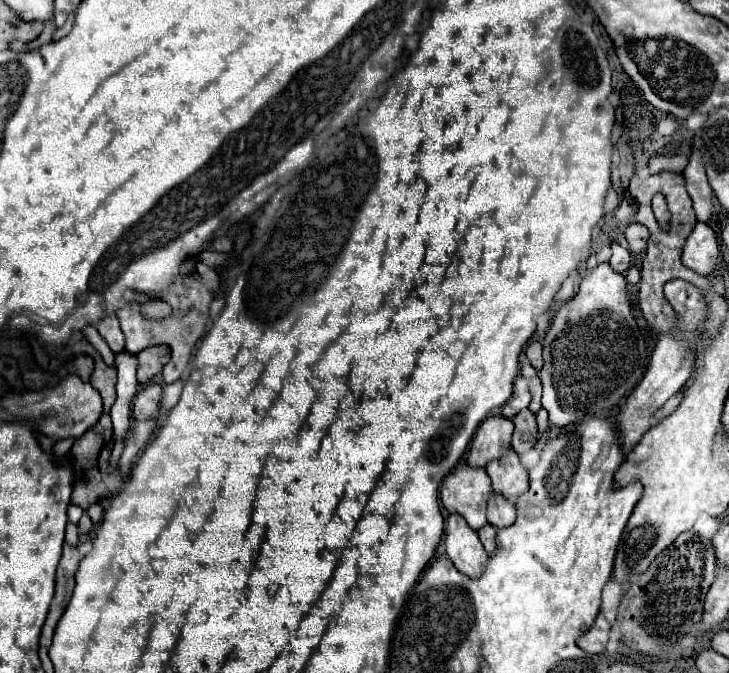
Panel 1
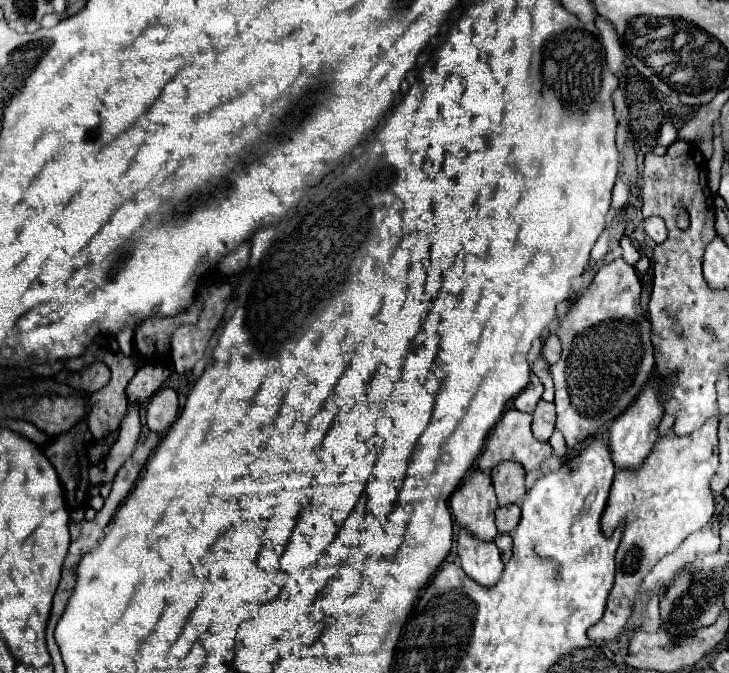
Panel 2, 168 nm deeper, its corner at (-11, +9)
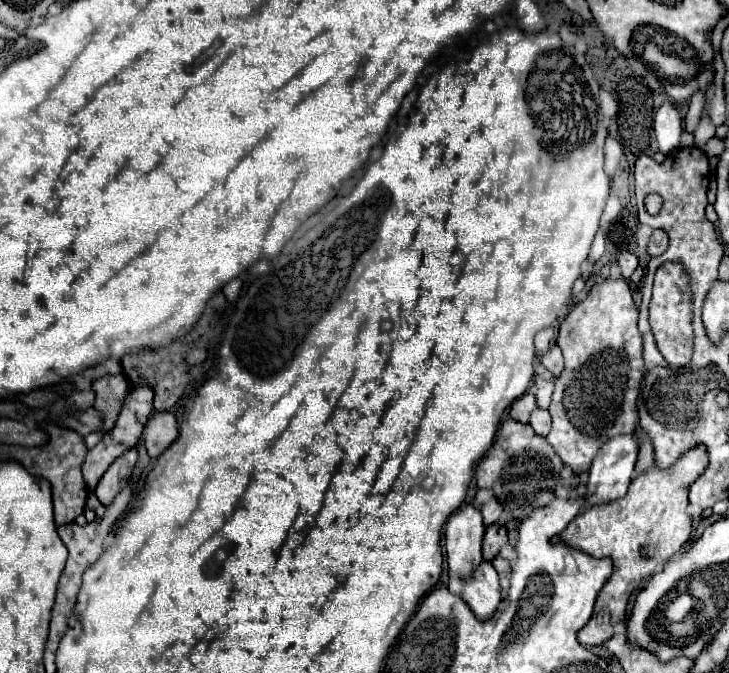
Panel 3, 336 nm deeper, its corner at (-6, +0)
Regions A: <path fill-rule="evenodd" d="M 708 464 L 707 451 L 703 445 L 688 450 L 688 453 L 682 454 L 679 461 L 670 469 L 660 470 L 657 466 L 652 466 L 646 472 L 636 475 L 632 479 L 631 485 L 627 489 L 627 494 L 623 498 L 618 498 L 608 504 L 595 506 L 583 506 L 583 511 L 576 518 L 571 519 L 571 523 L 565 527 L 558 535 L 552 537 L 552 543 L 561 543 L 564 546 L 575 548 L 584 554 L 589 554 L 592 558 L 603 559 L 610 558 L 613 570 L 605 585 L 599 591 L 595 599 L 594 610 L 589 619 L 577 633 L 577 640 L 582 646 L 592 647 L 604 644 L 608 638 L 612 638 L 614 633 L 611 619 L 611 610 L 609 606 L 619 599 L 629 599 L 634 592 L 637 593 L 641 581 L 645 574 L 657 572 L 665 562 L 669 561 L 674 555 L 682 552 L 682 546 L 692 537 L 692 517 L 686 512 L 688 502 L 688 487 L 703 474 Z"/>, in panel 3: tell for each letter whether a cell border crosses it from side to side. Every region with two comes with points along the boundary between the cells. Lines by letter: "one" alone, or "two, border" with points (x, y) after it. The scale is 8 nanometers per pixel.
A: one

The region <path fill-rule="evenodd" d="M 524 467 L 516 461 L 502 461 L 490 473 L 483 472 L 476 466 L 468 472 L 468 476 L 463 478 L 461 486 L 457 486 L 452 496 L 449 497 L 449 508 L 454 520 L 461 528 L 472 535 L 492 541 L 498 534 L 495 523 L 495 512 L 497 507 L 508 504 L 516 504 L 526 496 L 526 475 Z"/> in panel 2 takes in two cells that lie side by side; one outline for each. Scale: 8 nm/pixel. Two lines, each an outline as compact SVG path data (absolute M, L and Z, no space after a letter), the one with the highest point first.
M502 461L490 472L499 506L516 504L526 496L526 474L524 467L516 461Z
M476 466L463 478L449 497L449 508L454 520L472 535L492 541L498 534L495 512L499 507L490 473Z

